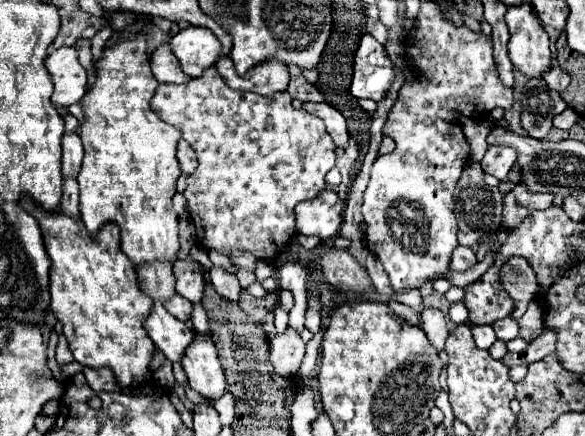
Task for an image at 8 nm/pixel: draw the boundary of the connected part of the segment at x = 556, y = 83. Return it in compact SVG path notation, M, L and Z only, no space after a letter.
M551 67L551 69L547 69L545 73L543 73L543 79L547 81L547 85L551 87L551 89L555 89L555 91L565 91L565 87L569 85L569 75L565 73L565 71L561 71L559 67Z

